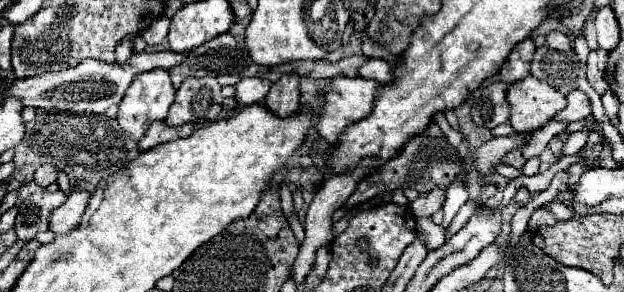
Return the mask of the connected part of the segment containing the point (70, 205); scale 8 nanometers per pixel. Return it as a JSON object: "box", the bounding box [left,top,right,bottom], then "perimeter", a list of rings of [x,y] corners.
{"box":[49,191,91,235],"perimeter":[[[73,191],[73,193],[69,193],[67,201],[59,209],[53,211],[53,215],[49,219],[49,229],[53,233],[57,233],[57,235],[73,231],[81,223],[81,217],[83,217],[83,213],[87,209],[89,197],[91,197],[89,191]]]}

